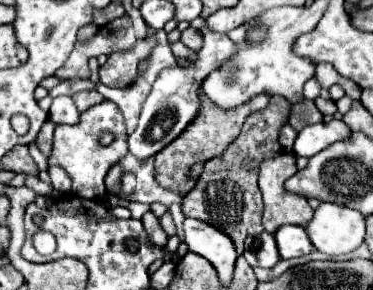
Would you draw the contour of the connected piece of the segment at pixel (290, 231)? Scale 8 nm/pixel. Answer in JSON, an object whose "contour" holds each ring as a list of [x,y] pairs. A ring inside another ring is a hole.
{"contour":[[[281,226],[275,232],[275,240],[283,258],[305,256],[313,250],[313,244],[309,242],[309,236],[305,234],[303,226]]]}

